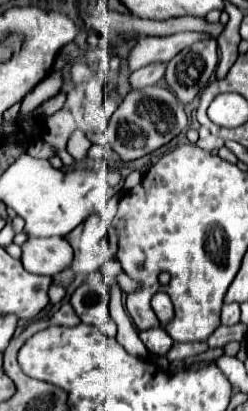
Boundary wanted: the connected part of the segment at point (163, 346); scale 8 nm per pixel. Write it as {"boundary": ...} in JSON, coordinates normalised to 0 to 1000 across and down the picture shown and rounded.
{"boundary":[[[625,796],[625,800],[593,800],[593,805],[560,805],[569,830],[585,835],[585,844],[633,864],[673,864],[673,854],[698,839],[698,825],[681,820],[681,810],[657,796]]]}

